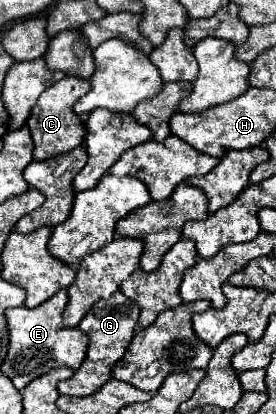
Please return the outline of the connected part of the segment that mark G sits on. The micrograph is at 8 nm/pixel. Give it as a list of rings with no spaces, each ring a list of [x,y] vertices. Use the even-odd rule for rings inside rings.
[[[115,292],[107,300],[99,300],[87,312],[87,316],[79,324],[79,330],[83,330],[91,340],[89,350],[87,350],[87,358],[81,364],[81,368],[77,368],[75,374],[69,380],[63,380],[63,382],[57,384],[59,394],[65,394],[65,396],[89,396],[89,394],[97,392],[111,378],[113,366],[123,358],[123,354],[125,354],[133,334],[135,334],[139,312],[141,312],[139,306],[135,302],[131,302],[121,292]]]

